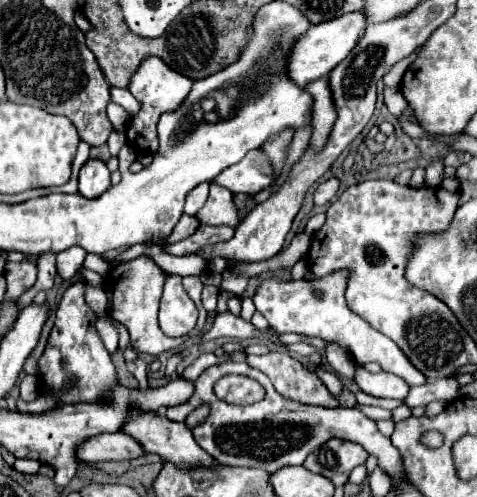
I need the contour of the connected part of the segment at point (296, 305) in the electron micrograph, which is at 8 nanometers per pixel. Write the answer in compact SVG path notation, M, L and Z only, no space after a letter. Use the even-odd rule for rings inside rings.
M332 273L332 277L316 281L264 281L254 295L256 309L266 317L270 327L278 333L302 333L308 337L320 337L324 341L336 341L344 347L356 363L378 363L384 371L394 373L408 381L410 387L424 385L426 377L404 357L404 353L394 345L392 339L384 337L380 331L372 329L362 317L352 313L344 301L344 273ZM320 291L320 297L316 295Z

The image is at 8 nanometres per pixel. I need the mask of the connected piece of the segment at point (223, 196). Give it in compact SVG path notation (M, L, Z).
M210 183L210 197L208 197L206 205L198 211L196 217L200 219L202 225L236 227L238 215L236 215L236 209L232 209L232 193L218 183L216 185Z

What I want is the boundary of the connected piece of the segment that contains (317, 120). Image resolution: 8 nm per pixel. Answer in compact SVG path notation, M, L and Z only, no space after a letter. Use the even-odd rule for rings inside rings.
M328 75L310 81L306 85L306 91L312 93L312 97L314 97L312 137L310 137L308 145L312 149L320 151L326 145L326 141L328 141L328 135L332 131L332 125L336 123L336 105L334 105L334 99L332 99Z

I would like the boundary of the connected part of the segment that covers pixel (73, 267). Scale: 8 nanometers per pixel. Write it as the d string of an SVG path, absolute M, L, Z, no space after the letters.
M76 247L66 249L64 253L58 253L56 255L56 271L58 271L58 275L62 279L72 279L78 273L84 257L86 257L84 249L76 249Z

